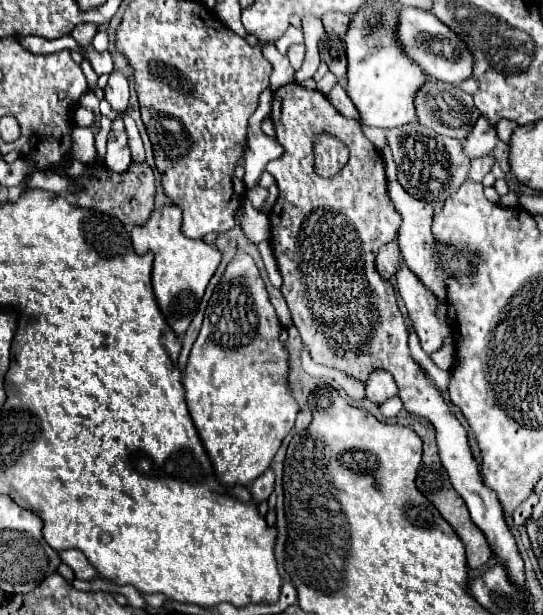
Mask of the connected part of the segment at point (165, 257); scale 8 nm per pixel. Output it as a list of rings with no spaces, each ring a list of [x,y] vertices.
[[[168,203],[160,209],[154,209],[146,225],[138,225],[132,229],[134,249],[138,253],[146,253],[146,251],[154,253],[154,267],[152,267],[154,293],[168,325],[174,329],[176,335],[184,335],[184,331],[188,329],[202,301],[202,295],[208,287],[208,281],[214,275],[222,257],[222,253],[214,245],[202,239],[198,241],[186,239],[180,227],[182,227],[182,209],[178,209],[178,205],[174,203]]]

